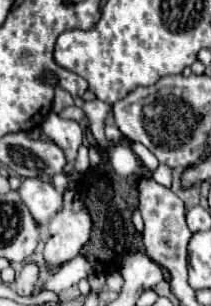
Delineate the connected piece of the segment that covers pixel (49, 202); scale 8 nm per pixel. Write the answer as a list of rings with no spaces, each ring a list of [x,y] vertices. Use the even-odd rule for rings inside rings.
[[[22,179],[22,185],[18,189],[22,201],[32,211],[32,217],[36,217],[36,223],[44,227],[50,217],[60,211],[62,205],[62,193],[48,181],[42,179]]]

